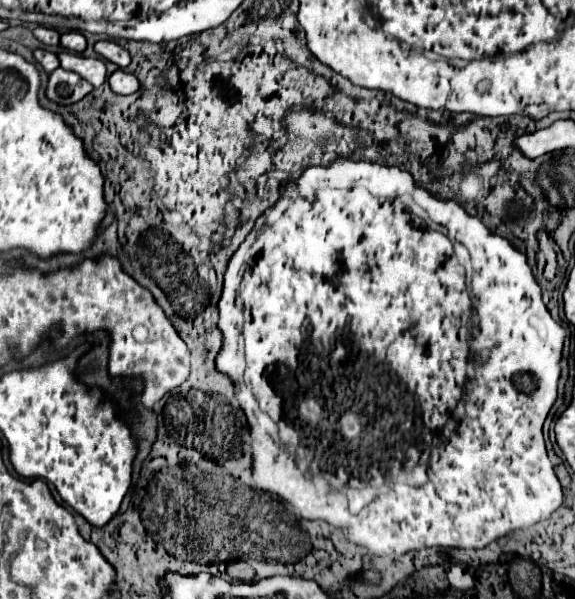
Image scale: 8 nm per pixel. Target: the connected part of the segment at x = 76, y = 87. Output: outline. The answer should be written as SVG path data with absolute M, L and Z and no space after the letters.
M58 67L56 71L50 73L46 95L50 101L54 101L58 105L72 105L72 103L80 101L82 97L86 97L92 89L94 87L88 85L88 81L84 81L80 75Z

